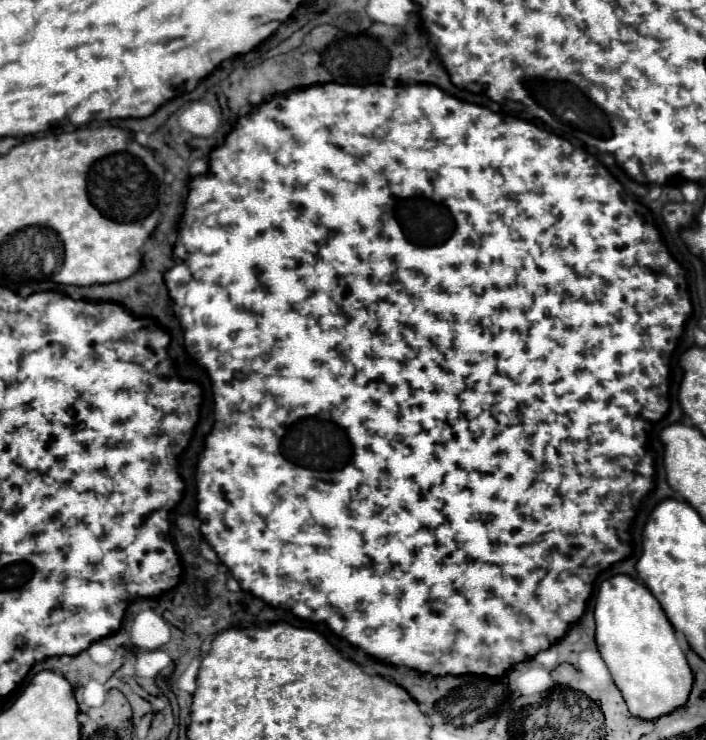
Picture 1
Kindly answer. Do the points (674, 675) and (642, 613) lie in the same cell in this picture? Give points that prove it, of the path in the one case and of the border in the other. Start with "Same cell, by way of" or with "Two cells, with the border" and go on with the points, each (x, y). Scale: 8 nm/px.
Same cell, by way of (669, 660)

